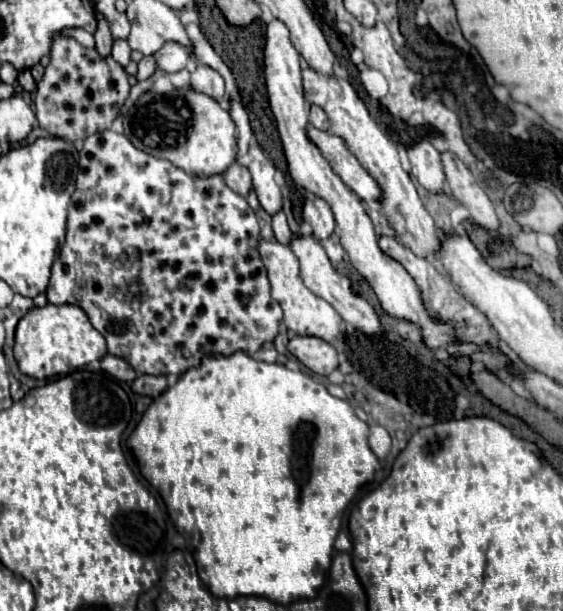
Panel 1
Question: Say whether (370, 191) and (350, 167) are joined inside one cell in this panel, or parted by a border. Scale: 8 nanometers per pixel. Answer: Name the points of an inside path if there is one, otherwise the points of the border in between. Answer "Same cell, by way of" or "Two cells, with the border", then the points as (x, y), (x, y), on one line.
Same cell, by way of (363, 177)

